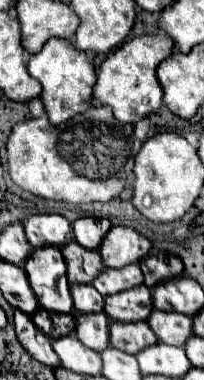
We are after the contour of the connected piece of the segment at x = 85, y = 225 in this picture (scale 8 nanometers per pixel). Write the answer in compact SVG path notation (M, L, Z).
M78 218L72 224L72 232L76 236L76 240L90 250L96 250L102 242L102 238L106 236L106 232L110 230L110 220L108 218Z

